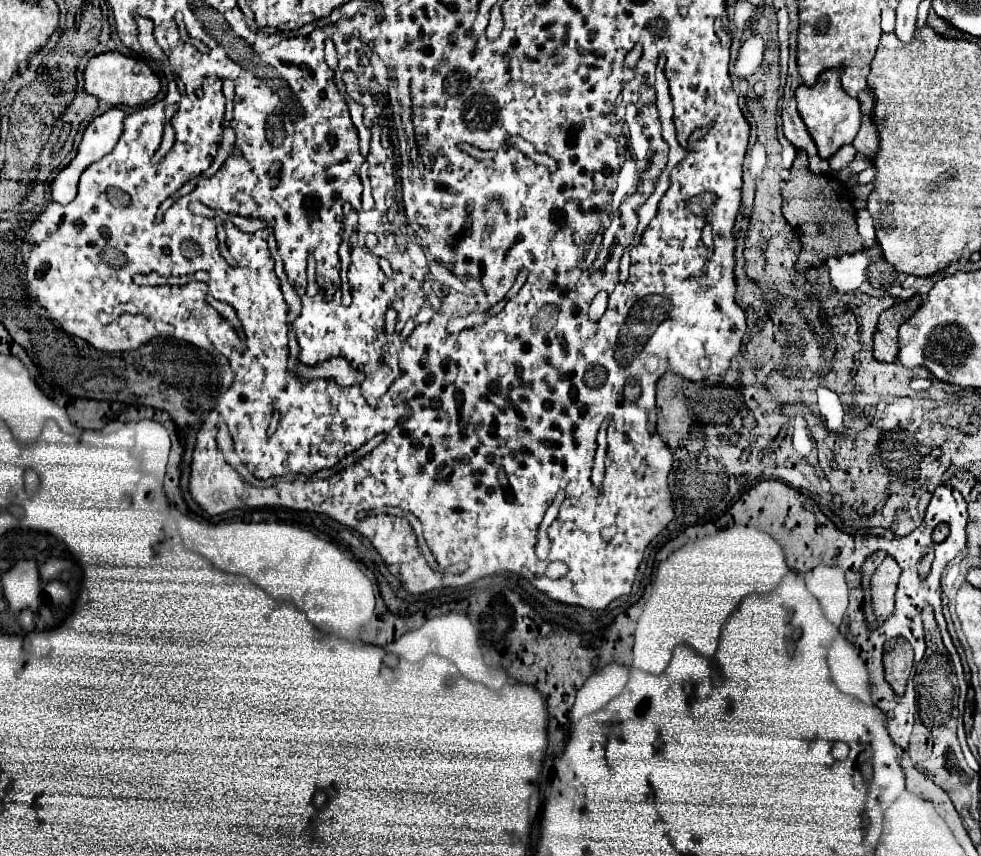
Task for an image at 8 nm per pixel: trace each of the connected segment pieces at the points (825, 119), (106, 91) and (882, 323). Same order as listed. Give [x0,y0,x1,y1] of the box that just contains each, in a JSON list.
[[795,68,861,158],[83,52,161,106],[873,300,917,362]]

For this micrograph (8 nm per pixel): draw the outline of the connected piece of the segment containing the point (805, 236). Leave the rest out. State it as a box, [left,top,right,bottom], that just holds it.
[783,150,863,270]

